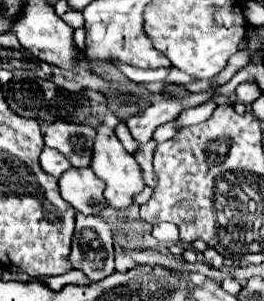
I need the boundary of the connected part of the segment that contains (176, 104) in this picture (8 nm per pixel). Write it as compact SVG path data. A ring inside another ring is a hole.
M208 89L202 93L186 93L184 97L172 97L166 101L156 101L148 109L144 109L144 113L140 117L128 119L128 129L138 143L146 143L152 139L152 133L160 125L176 119L184 109L198 107L212 97L214 97L214 89Z

